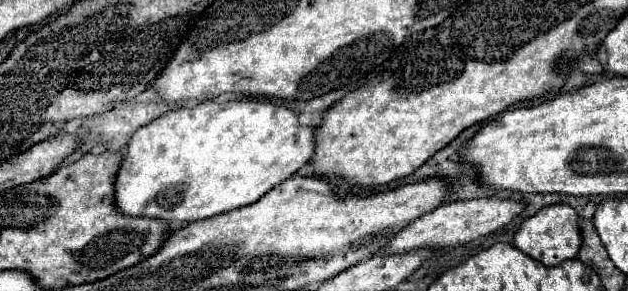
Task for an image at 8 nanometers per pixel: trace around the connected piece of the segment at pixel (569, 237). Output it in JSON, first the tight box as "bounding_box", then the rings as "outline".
{"bounding_box":[514,204,582,266],"outline":[[[554,204],[540,208],[534,216],[526,218],[514,234],[514,246],[546,266],[558,266],[568,258],[576,258],[580,244],[582,244],[580,216],[568,204]]]}

